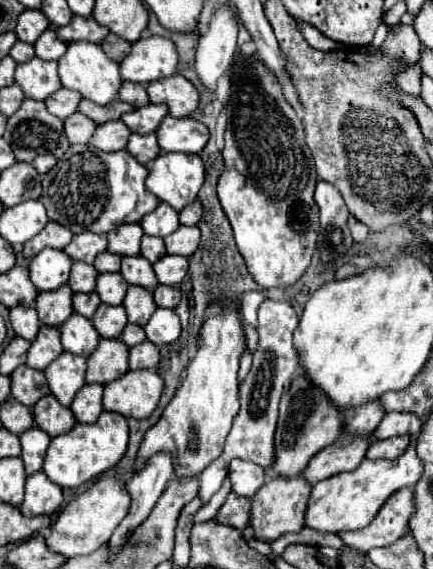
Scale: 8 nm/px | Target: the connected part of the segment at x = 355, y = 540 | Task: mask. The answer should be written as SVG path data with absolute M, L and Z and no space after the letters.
M400 489L394 493L380 513L374 517L374 521L358 531L348 531L348 533L338 533L340 539L358 551L370 551L374 547L384 547L392 545L400 537L408 533L408 523L414 513L414 493L412 489Z

